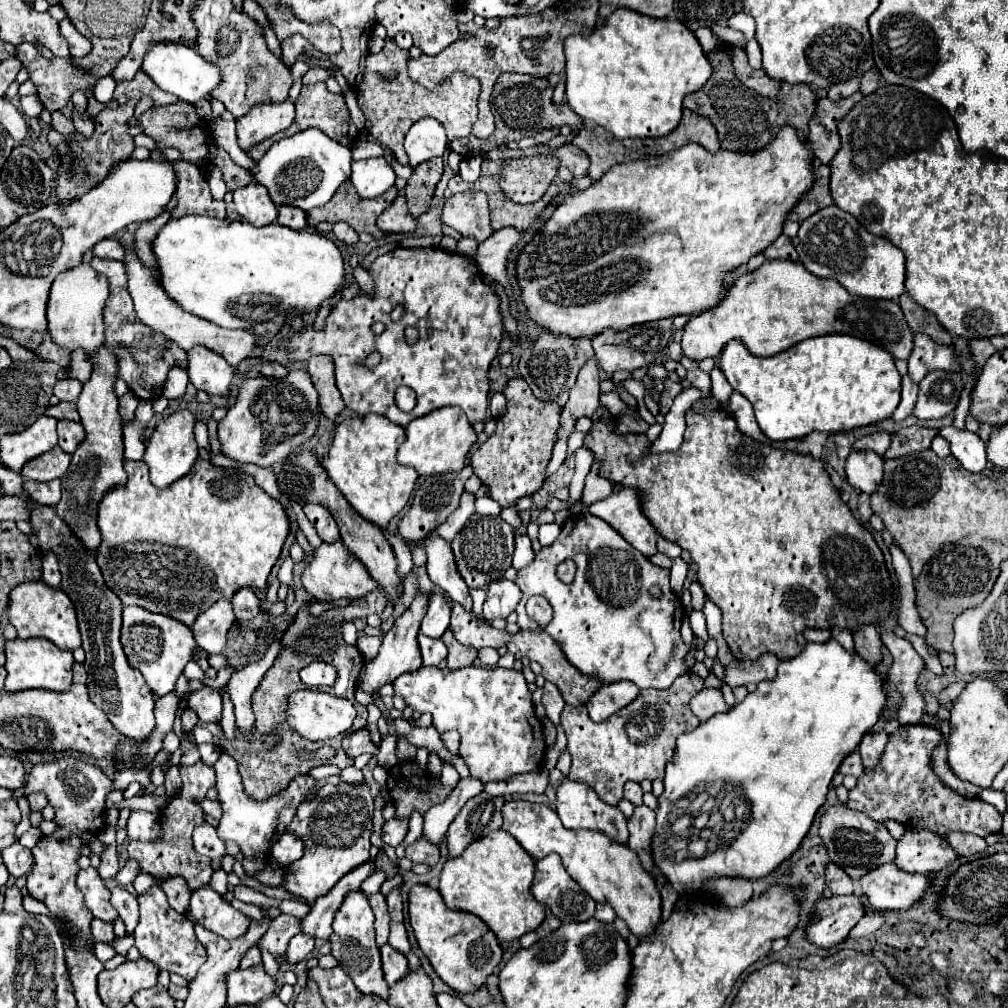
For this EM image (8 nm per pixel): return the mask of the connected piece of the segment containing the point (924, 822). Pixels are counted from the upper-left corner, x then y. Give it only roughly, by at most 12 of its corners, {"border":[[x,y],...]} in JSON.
{"border":[[907,725],[847,807],[885,823],[999,833],[1001,813],[943,785],[941,731]]}

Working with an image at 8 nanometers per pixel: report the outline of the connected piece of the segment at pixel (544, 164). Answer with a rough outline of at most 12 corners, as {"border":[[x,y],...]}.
{"border":[[557,159],[505,161],[501,189],[517,203],[539,201]]}

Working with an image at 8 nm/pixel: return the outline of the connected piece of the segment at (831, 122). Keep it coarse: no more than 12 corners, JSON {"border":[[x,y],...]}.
{"border":[[819,99],[819,117],[825,129],[837,131],[839,121],[863,99]]}

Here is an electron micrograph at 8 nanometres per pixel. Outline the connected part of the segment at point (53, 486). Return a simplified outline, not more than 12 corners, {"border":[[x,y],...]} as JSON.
{"border":[[61,479],[25,481],[25,491],[41,505],[57,505]]}

